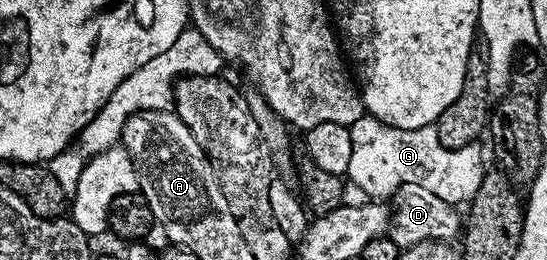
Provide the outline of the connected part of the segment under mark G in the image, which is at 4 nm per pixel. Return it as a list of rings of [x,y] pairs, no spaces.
[[[363,114],[355,124],[349,125],[352,138],[352,162],[349,179],[354,179],[358,188],[367,192],[367,197],[378,198],[378,195],[393,197],[403,184],[419,184],[424,190],[432,190],[436,198],[444,198],[444,202],[455,206],[469,202],[476,190],[480,190],[484,167],[482,168],[482,152],[478,144],[469,144],[463,148],[445,148],[438,137],[437,127],[417,128],[416,130],[400,130],[391,124],[382,124],[374,116]]]

